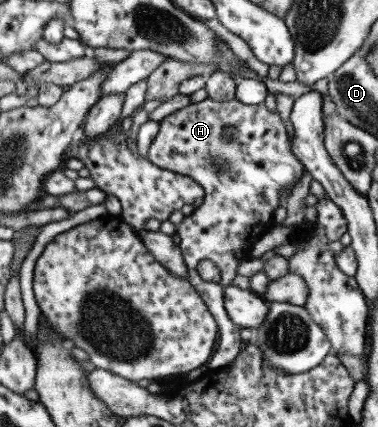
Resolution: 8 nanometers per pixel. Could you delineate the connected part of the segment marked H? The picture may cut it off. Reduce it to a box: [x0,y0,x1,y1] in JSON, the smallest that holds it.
[146,98,305,369]

